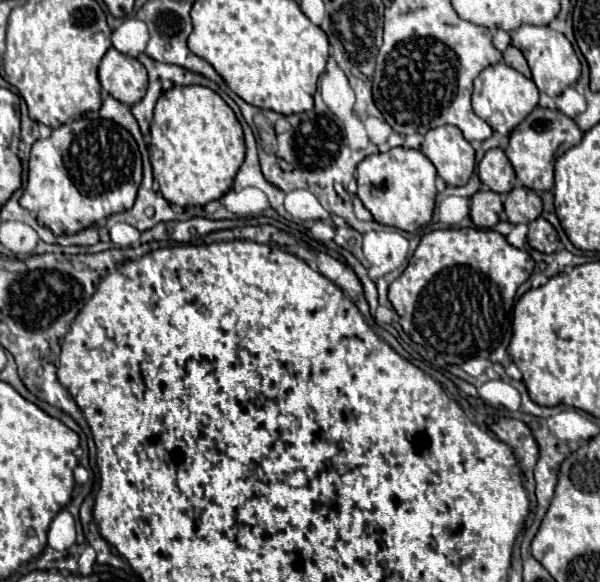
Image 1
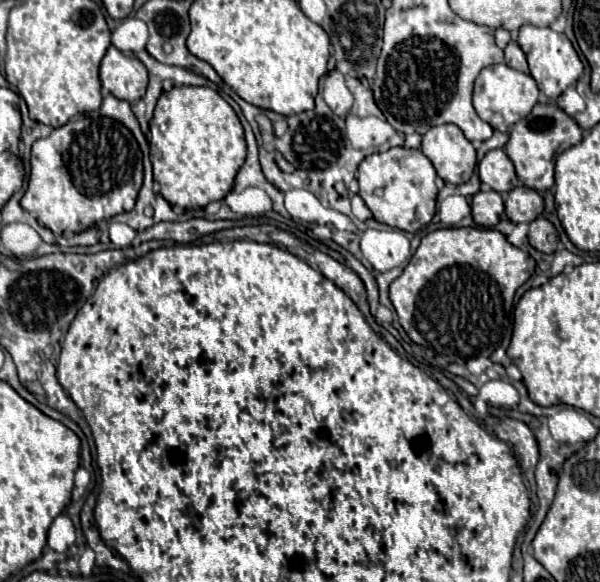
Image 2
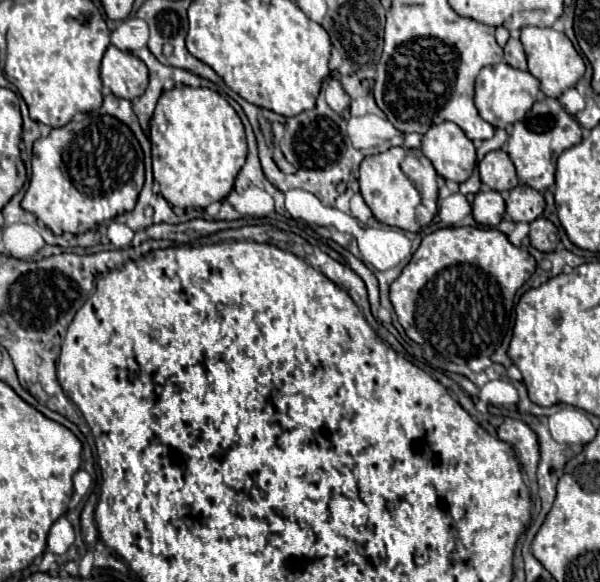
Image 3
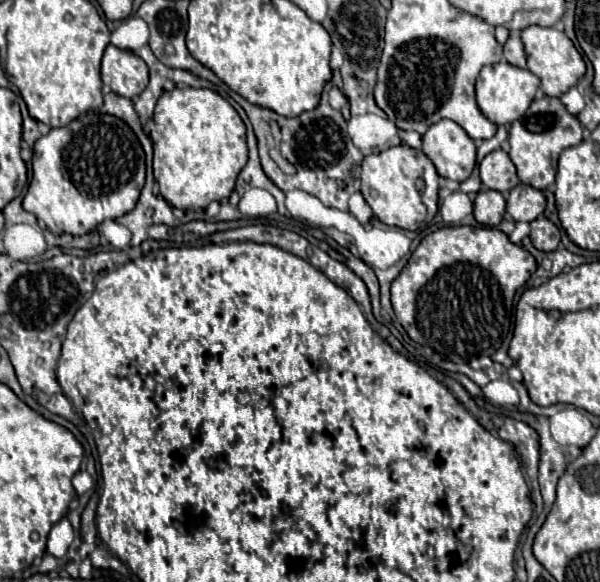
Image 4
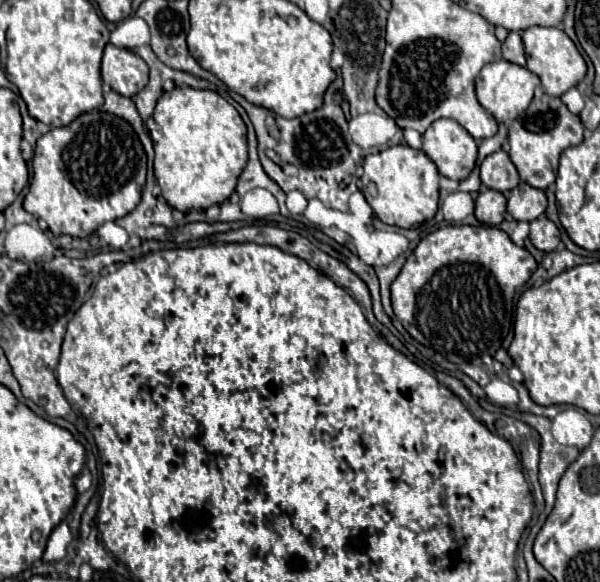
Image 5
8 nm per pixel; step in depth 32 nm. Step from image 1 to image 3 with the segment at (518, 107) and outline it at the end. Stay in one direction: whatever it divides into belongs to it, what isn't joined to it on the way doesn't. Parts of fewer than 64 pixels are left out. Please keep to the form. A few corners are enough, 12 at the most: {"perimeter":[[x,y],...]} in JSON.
{"perimeter":[[480,70],[474,104],[494,128],[522,120],[538,96],[530,72]]}

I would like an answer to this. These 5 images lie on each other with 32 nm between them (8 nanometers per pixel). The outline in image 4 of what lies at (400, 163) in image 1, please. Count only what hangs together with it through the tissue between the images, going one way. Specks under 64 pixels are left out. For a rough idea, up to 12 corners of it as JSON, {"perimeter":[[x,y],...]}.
{"perimeter":[[408,146],[366,156],[360,192],[380,222],[418,230],[438,172]]}

